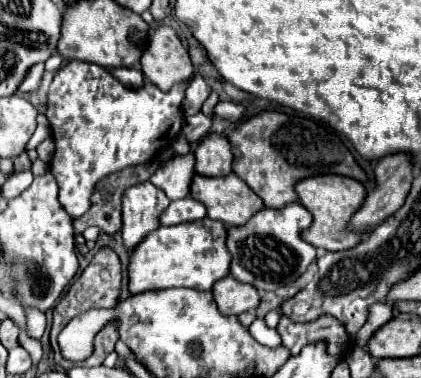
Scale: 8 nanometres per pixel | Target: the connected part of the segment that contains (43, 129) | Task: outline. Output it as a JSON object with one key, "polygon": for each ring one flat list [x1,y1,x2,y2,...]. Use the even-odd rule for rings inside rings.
{"polygon":[[39,113,37,117,37,129,34,135,31,137,26,145,26,150,36,149,36,147,44,141,46,138,50,137,50,124,43,113]]}

